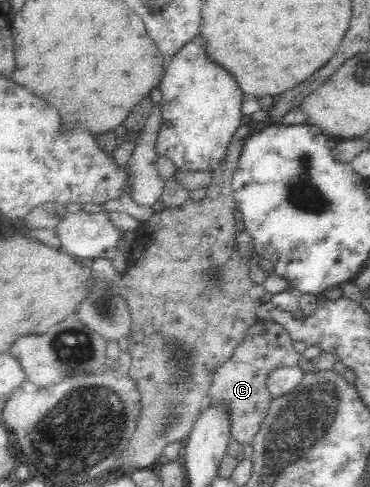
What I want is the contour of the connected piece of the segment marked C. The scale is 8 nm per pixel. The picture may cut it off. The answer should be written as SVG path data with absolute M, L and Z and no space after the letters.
M272 321L254 323L232 356L219 364L212 374L204 408L226 407L232 441L252 446L274 400L266 385L270 372L286 366L298 366L301 357L302 354L294 349L294 341L282 325Z

